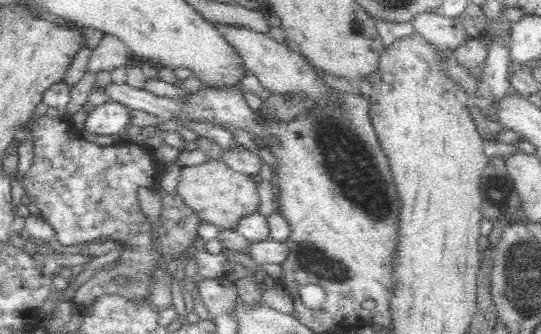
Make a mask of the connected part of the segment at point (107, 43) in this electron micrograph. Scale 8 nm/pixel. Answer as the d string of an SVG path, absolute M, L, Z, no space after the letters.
M107 33L103 35L102 41L90 53L90 59L84 67L86 73L98 75L98 73L108 73L114 71L122 65L131 64L130 53L122 41Z

